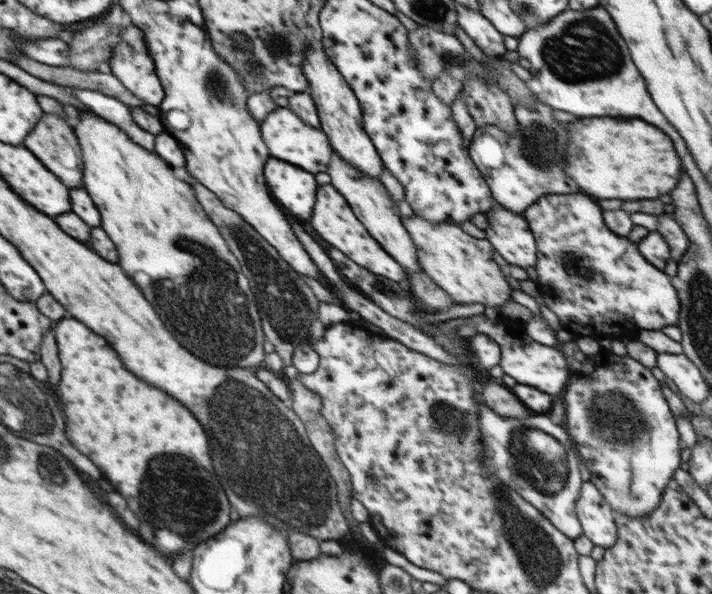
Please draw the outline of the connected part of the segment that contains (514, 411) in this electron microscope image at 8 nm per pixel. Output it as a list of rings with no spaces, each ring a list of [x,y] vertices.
[[[488,382],[480,387],[480,396],[484,403],[488,404],[496,414],[506,418],[524,418],[532,412],[504,386],[498,386],[494,382]]]

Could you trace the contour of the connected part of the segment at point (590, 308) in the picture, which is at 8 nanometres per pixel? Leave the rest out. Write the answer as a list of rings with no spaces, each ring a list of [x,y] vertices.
[[[546,194],[522,213],[533,232],[537,247],[537,290],[542,302],[557,314],[561,326],[579,337],[593,339],[636,337],[641,330],[660,331],[677,325],[680,299],[670,284],[670,276],[642,258],[638,246],[628,238],[616,236],[602,220],[600,206],[582,194]]]

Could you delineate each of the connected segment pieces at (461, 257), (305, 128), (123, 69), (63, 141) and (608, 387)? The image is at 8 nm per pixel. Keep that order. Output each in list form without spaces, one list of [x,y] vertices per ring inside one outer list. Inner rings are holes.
[[[412,215],[411,217],[401,216],[401,219],[402,224],[405,226],[405,229],[415,244],[422,272],[430,276],[443,291],[446,291],[454,299],[455,304],[464,305],[479,302],[484,306],[500,308],[504,302],[512,299],[511,293],[513,289],[505,279],[504,269],[492,259],[496,256],[496,253],[494,252],[492,243],[487,239],[478,240],[478,238],[472,238],[472,236],[464,232],[460,226],[447,222],[431,223],[416,215]]]
[[[276,108],[276,112],[272,111],[272,114],[266,116],[260,128],[262,128],[261,137],[268,146],[270,156],[300,166],[302,170],[308,170],[315,175],[318,172],[327,172],[331,159],[330,152],[333,148],[327,134],[321,128],[304,124],[293,111],[290,112],[289,108],[288,110]]]
[[[132,26],[122,30],[118,44],[114,47],[111,57],[108,58],[108,69],[136,98],[142,100],[142,103],[150,106],[161,105],[165,96],[164,89],[156,74],[154,61],[148,54],[141,28]]]
[[[48,113],[46,118],[42,118],[42,126],[36,124],[36,130],[30,134],[30,142],[26,142],[26,146],[30,146],[30,150],[34,150],[34,154],[38,154],[38,158],[42,158],[42,162],[46,162],[46,166],[50,166],[50,170],[54,170],[54,174],[58,174],[58,178],[62,178],[70,188],[82,186],[82,151],[76,136],[64,119]]]
[[[602,348],[600,352],[586,358],[582,368],[572,373],[564,394],[566,404],[566,430],[576,444],[579,457],[592,474],[589,482],[600,491],[610,504],[610,509],[620,515],[638,519],[646,517],[658,508],[667,486],[671,486],[674,473],[681,461],[681,440],[675,417],[662,395],[661,383],[652,371],[629,355],[616,356],[610,350]],[[600,362],[620,362],[624,368],[608,368]]]

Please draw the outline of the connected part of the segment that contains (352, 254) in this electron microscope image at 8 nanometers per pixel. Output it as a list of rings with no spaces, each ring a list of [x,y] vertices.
[[[330,184],[318,186],[317,192],[316,206],[314,206],[310,224],[318,232],[318,236],[322,236],[330,246],[334,246],[340,252],[344,252],[350,260],[354,260],[362,268],[370,270],[374,274],[386,276],[386,278],[390,278],[394,282],[405,284],[407,280],[406,270],[372,238],[362,222],[356,220],[356,215],[352,214],[352,209],[346,204],[346,199],[335,188],[332,188]]]

